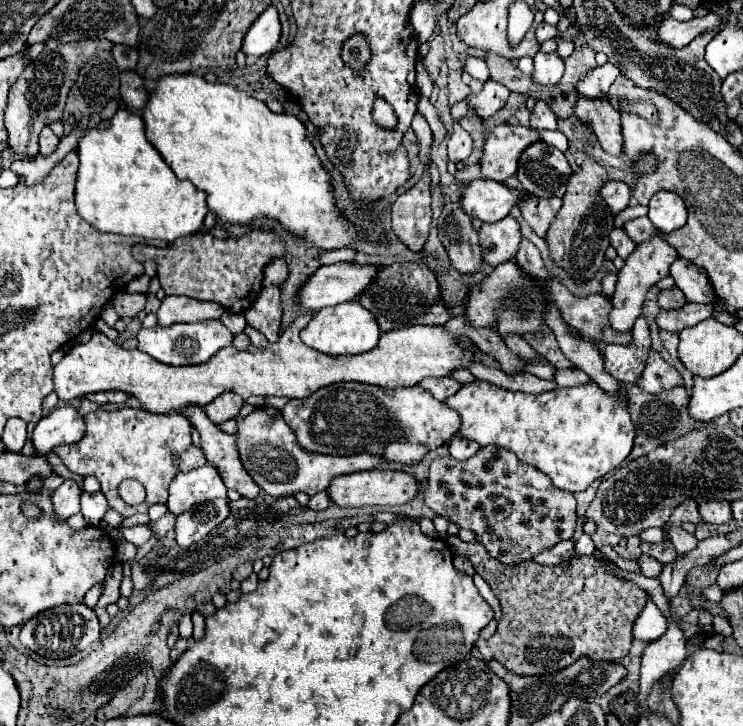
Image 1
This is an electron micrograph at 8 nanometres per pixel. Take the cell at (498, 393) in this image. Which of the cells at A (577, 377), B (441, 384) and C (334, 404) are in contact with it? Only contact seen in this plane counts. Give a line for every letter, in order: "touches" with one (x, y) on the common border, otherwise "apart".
A: touches (573, 386)
B: touches (455, 393)
C: touches (457, 413)

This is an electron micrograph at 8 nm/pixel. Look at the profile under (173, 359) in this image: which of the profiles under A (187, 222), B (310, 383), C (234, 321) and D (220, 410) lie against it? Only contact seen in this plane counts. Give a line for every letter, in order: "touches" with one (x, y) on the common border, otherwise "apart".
A: apart
B: touches (180, 365)
C: touches (226, 326)
D: apart

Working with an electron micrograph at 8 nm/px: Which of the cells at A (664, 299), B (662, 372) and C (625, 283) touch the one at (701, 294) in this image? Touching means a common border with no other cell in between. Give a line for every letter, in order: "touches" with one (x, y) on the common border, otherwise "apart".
A: touches (681, 292)
B: apart
C: touches (671, 264)

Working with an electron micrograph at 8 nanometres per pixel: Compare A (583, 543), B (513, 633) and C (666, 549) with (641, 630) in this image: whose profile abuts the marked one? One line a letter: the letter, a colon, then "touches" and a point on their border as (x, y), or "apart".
A: apart
B: touches (637, 617)
C: apart

